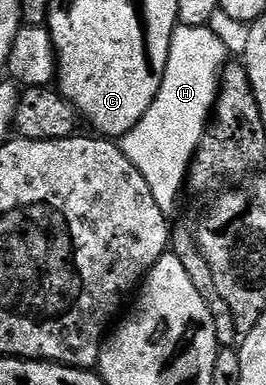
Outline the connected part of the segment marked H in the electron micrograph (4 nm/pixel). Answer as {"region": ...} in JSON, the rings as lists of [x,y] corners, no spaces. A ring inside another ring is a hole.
{"region":[[[177,25],[171,31],[167,39],[170,52],[154,104],[150,104],[146,116],[142,116],[142,120],[138,120],[138,124],[134,124],[132,131],[122,139],[124,155],[134,168],[138,168],[142,180],[150,184],[150,193],[154,195],[158,208],[169,216],[175,215],[180,189],[186,186],[192,157],[196,155],[216,104],[220,75],[229,61],[223,40],[212,29],[211,25]]]}

